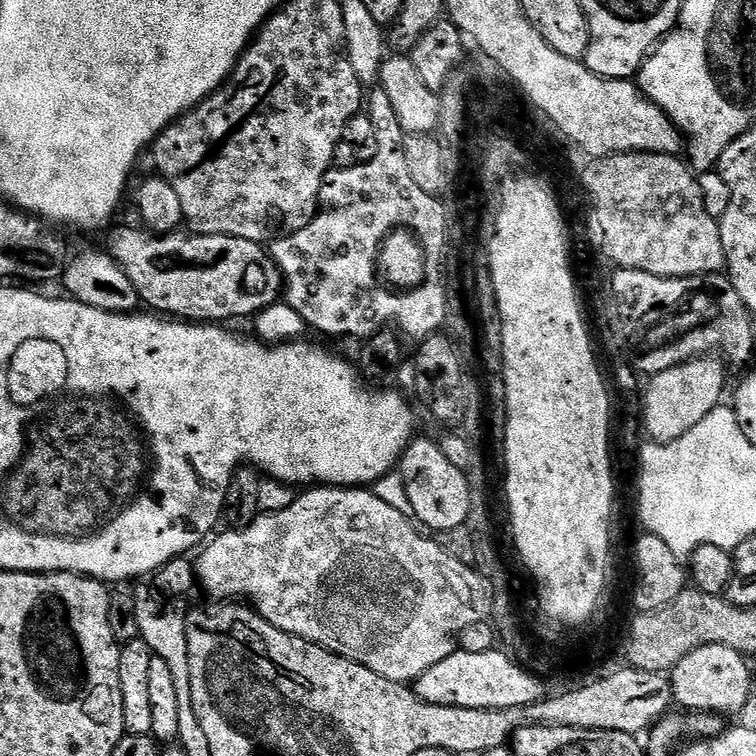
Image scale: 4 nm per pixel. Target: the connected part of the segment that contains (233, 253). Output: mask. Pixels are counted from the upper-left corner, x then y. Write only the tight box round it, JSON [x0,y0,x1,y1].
[106,228,284,322]

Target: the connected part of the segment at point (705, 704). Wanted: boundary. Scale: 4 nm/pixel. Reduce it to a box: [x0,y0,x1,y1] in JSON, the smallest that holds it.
[672,646,752,712]

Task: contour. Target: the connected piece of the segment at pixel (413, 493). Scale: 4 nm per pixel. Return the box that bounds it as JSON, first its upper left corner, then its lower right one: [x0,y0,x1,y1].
[398,439,470,533]

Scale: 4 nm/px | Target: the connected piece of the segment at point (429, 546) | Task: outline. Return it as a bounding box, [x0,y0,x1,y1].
[195,486,490,682]

